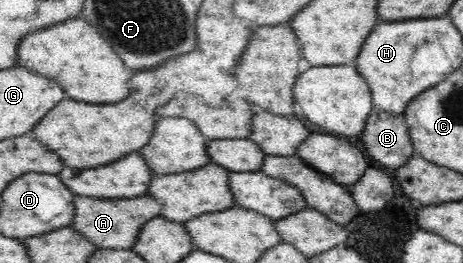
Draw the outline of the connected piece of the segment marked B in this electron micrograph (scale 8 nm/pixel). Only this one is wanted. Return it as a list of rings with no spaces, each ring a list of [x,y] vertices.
[[[373,108],[360,135],[364,152],[391,169],[405,164],[415,153],[402,115]]]

